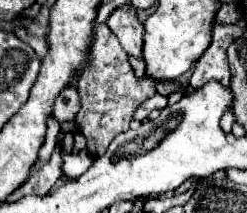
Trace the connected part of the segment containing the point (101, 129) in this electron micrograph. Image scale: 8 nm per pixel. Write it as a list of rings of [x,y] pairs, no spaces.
[[[104,23],[94,27],[94,43],[92,43],[90,53],[88,53],[88,67],[80,75],[80,79],[76,83],[76,89],[80,93],[82,107],[80,107],[74,123],[76,123],[78,131],[86,137],[88,151],[94,157],[102,155],[108,149],[110,141],[118,133],[122,133],[122,131],[126,131],[130,127],[132,115],[138,109],[138,105],[144,99],[156,95],[154,79],[150,79],[150,77],[136,79],[134,77],[134,71],[132,71],[132,67],[128,63],[126,53],[120,47],[116,35]]]

